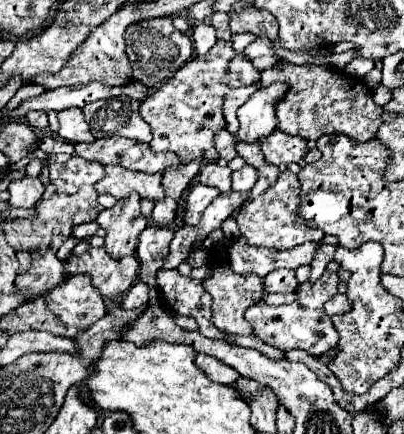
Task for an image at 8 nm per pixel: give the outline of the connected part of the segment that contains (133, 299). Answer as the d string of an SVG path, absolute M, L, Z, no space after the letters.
M136 281L134 287L130 287L130 291L126 291L126 295L122 297L120 307L122 309L138 309L142 305L148 305L148 301L150 301L148 293L150 293L150 287L142 281Z

